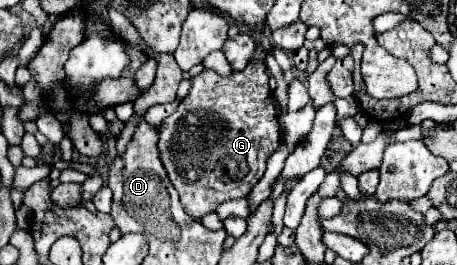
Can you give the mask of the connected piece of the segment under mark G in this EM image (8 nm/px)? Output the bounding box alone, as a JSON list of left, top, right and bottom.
[158,59,280,219]

